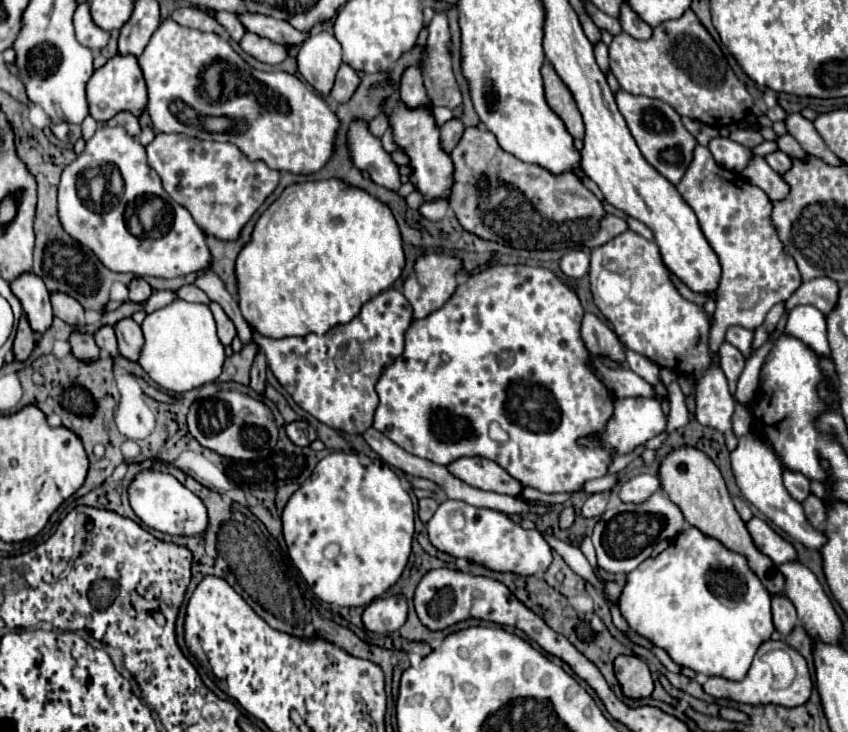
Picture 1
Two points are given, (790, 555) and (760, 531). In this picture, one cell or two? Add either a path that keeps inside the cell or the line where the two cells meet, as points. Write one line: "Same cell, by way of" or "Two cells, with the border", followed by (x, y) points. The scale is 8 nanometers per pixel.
Same cell, by way of (771, 537)

